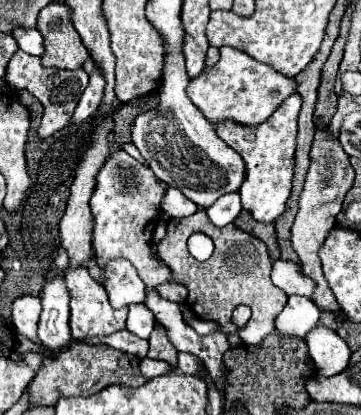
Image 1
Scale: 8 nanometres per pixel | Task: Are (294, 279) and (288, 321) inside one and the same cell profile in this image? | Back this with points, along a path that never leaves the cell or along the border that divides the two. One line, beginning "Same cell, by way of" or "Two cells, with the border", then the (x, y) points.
Two cells, with the border (289, 296), (301, 295), (312, 298)

